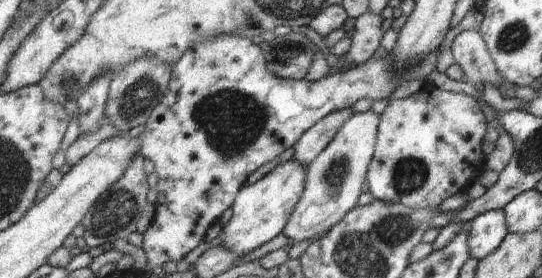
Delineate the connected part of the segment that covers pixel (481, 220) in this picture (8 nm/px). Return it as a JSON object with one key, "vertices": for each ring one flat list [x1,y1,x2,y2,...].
{"vertices":[[502,209,489,210,476,215,469,221,467,249,469,257,479,261,495,251,507,233,505,216]]}

